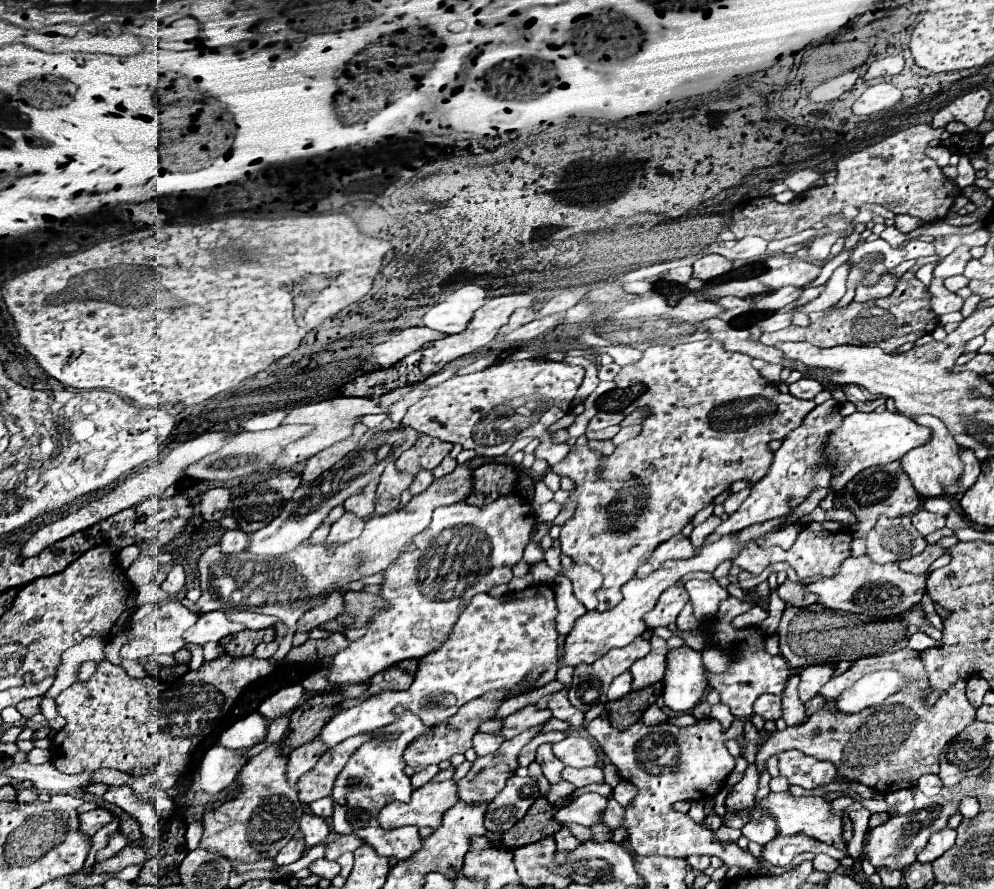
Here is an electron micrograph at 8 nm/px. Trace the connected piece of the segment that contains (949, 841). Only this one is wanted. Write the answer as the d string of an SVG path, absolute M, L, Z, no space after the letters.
M947 827L947 829L943 829L943 833L931 835L929 845L925 845L925 849L917 855L917 861L931 863L931 861L939 859L945 851L949 851L953 845L955 845L955 831Z

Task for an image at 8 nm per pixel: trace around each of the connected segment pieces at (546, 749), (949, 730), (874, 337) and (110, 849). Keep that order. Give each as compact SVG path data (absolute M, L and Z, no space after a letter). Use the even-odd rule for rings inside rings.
M541 745L539 747L539 753L537 753L537 763L541 765L543 769L543 775L547 777L547 781L553 785L553 783L559 783L561 781L561 771L563 771L563 763L551 753L551 745Z
M905 647L895 653L885 653L885 659L881 659L879 655L869 659L857 659L843 675L833 677L829 683L825 683L821 687L821 695L825 697L825 701L837 699L845 687L855 683L855 679L875 669L899 669L901 673L913 677L915 683L903 689L903 693L891 695L887 703L863 709L863 713L831 715L827 709L819 709L815 715L811 715L807 723L771 733L769 739L759 747L755 759L759 771L771 755L777 755L787 749L799 749L815 759L833 763L835 767L839 767L839 773L843 777L859 781L879 793L909 789L917 785L917 779L921 775L939 773L937 757L941 747L975 721L975 707L969 703L965 695L967 683L963 679L953 683L945 693L939 695L939 699L933 705L929 705L927 695L931 693L931 687L927 681L925 663L919 651Z
M939 255L917 259L917 263L901 277L899 287L885 299L875 299L867 303L851 303L831 313L829 309L821 313L811 313L809 327L791 325L791 327L781 329L779 333L761 335L761 341L765 345L775 345L779 341L807 341L817 347L835 347L835 345L847 345L847 343L849 345L875 345L875 347L881 347L885 353L893 353L897 347L905 343L915 343L919 337L923 337L925 333L931 333L939 325L937 315L929 307L931 295L927 287L915 279L915 273L919 267L927 263L939 263L939 261L941 261ZM881 309L883 309L883 315L887 315L887 319L881 319Z
M117 829L115 833L109 835L109 843L97 853L97 861L103 861L103 857L111 857L111 853L117 853L117 849L127 847L127 843L129 843L127 835L121 829Z

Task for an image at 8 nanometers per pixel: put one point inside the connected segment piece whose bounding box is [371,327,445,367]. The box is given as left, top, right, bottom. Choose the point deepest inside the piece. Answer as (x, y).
(386, 354)

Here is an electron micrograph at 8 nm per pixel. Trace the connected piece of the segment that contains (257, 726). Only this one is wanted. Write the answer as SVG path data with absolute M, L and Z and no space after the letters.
M251 713L247 717L239 719L237 723L233 723L221 735L219 743L227 749L247 751L265 739L265 731L267 731L267 721L263 717L259 717L259 713Z

